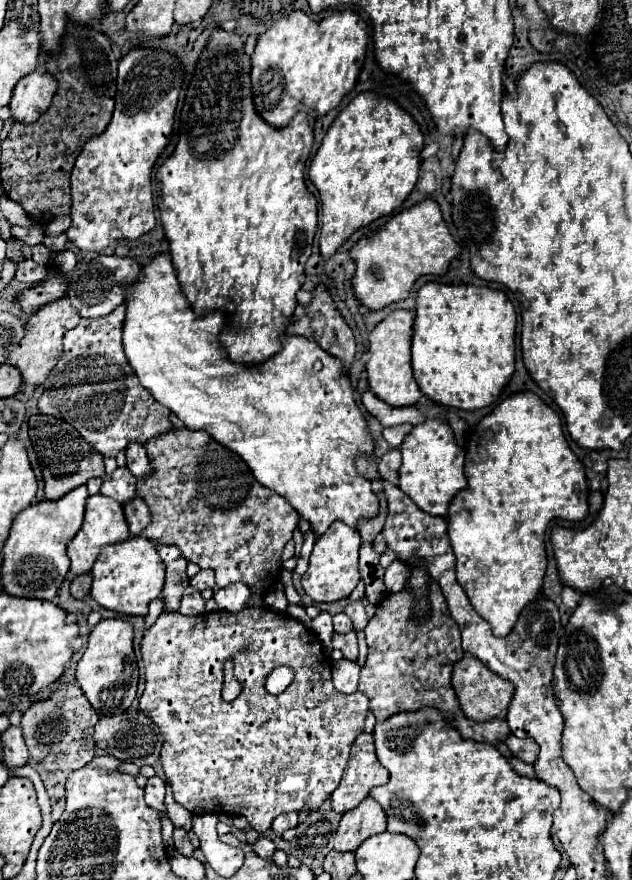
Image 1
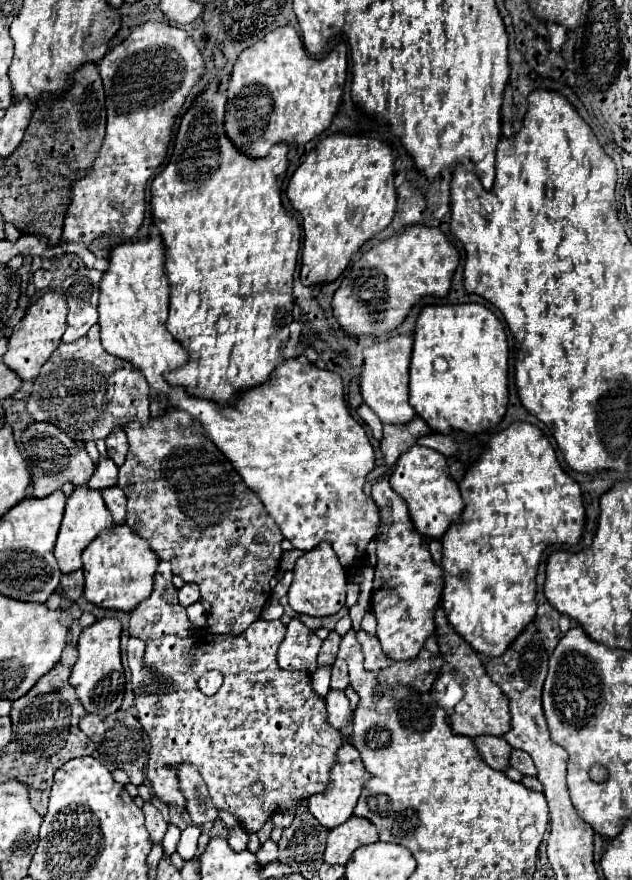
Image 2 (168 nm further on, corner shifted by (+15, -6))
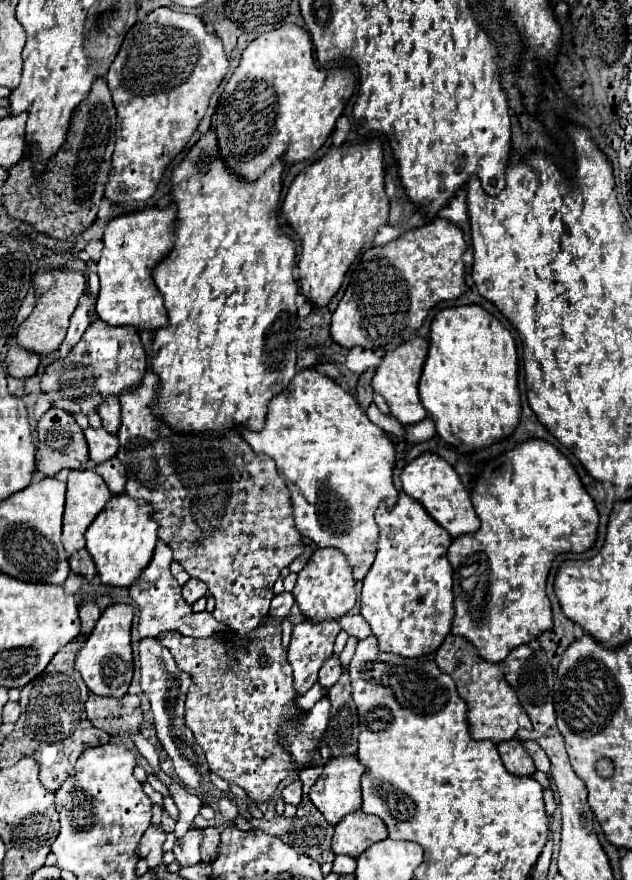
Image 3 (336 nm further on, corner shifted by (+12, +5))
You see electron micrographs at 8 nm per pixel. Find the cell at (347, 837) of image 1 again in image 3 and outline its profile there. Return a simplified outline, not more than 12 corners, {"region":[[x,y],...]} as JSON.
{"region":[[362,810],[336,824],[334,854],[358,858],[388,838],[378,816]]}

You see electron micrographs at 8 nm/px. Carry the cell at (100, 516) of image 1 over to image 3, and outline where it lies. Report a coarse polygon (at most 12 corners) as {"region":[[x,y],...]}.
{"region":[[94,468],[70,470],[62,544],[86,546],[84,534],[112,492]]}

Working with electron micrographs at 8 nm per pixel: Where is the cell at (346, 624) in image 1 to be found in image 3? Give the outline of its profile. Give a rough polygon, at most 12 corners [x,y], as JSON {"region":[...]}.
{"region":[[336,656],[324,662],[320,670],[320,684],[324,696],[342,674]]}

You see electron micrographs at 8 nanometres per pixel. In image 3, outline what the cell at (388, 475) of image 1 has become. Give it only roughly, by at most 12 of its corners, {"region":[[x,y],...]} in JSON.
{"region":[[404,492],[380,506],[362,616],[378,648],[452,630],[452,536]]}

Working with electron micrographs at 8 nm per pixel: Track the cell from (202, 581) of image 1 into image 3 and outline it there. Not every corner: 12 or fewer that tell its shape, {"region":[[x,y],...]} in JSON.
{"region":[[188,580],[182,598],[188,604],[204,598],[208,588],[202,580]]}

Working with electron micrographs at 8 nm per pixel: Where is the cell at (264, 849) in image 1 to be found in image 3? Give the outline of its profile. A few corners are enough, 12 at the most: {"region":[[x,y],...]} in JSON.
{"region":[[220,796],[218,808],[226,820],[238,816],[236,802],[228,796]]}

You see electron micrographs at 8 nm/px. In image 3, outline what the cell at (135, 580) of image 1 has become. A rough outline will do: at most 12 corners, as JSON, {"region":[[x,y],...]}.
{"region":[[112,496],[86,530],[100,580],[132,586],[158,524],[148,502]]}

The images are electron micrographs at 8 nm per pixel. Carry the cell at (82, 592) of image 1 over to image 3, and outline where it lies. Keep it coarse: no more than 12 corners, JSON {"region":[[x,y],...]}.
{"region":[[88,550],[70,556],[74,574],[92,580],[96,576],[94,560]]}

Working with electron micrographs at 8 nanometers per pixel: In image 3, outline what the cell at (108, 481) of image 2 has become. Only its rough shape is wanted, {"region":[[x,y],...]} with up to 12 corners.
{"region":[[84,428],[94,464],[116,456],[118,438],[104,428]]}

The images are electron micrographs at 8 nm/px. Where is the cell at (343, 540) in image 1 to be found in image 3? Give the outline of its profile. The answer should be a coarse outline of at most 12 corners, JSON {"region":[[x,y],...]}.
{"region":[[318,548],[294,598],[306,620],[338,620],[356,604],[352,566]]}

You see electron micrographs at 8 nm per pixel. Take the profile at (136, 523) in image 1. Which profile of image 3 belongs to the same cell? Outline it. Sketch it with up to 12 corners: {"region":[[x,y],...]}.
{"region":[[118,458],[96,466],[112,494],[124,492],[126,470]]}

